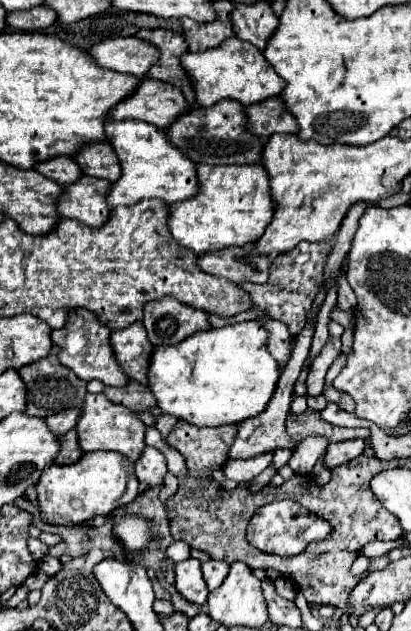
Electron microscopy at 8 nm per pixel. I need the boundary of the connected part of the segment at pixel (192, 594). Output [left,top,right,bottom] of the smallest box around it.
[176,558,208,604]

